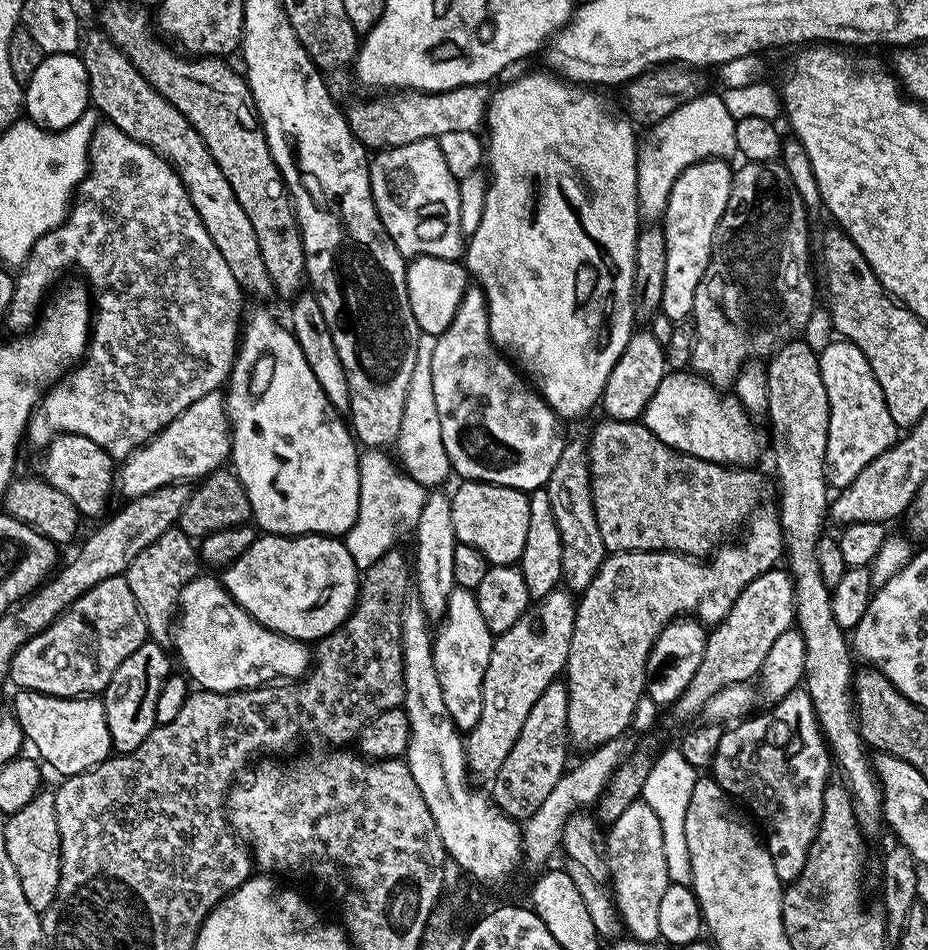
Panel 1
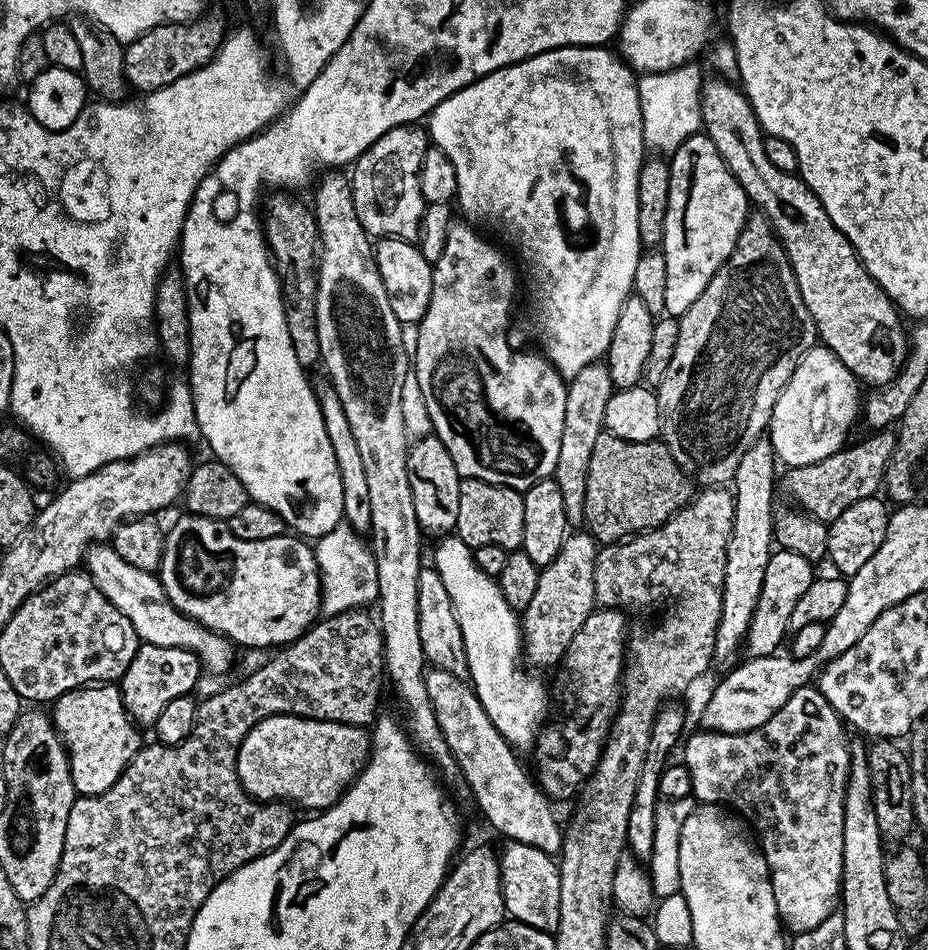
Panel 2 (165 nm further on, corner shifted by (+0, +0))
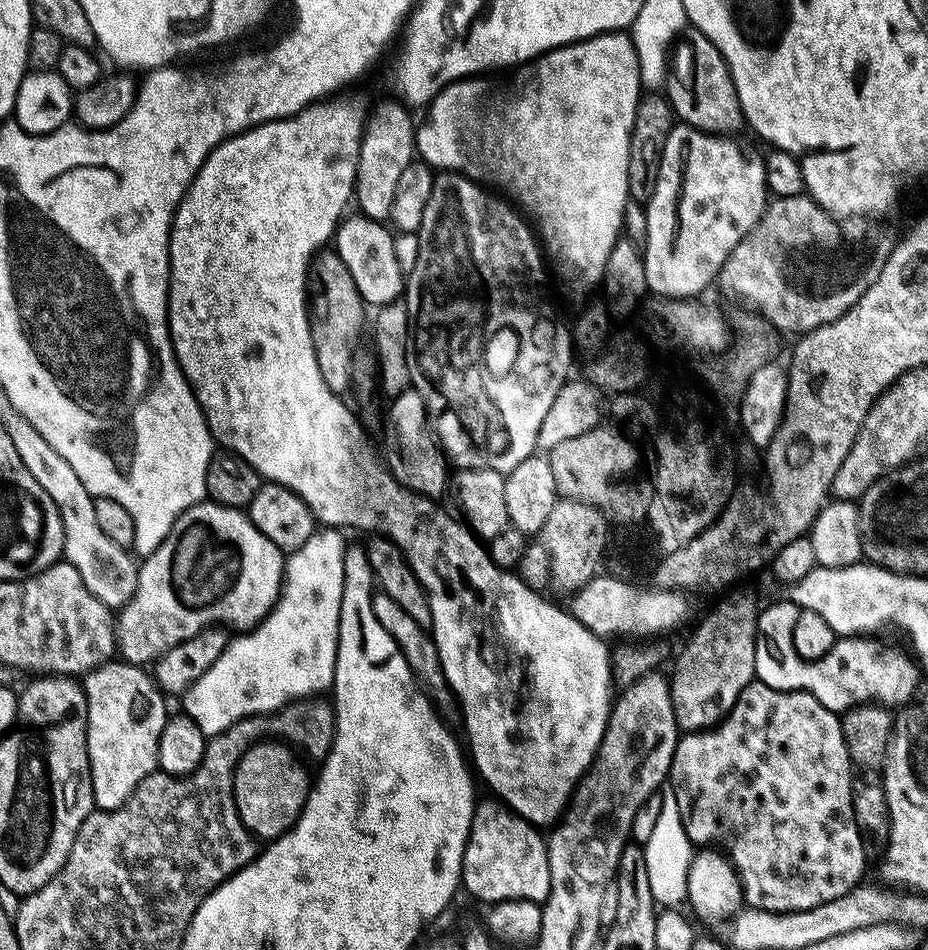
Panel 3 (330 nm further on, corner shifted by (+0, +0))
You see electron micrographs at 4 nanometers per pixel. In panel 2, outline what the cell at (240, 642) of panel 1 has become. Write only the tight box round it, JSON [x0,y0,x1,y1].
[86,542,234,672]

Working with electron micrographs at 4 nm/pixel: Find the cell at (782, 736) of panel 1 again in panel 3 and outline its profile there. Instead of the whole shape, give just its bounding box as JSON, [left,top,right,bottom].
[670,682,866,912]

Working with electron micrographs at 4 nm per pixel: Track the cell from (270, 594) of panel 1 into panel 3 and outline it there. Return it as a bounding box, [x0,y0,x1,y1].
[115,502,285,666]

